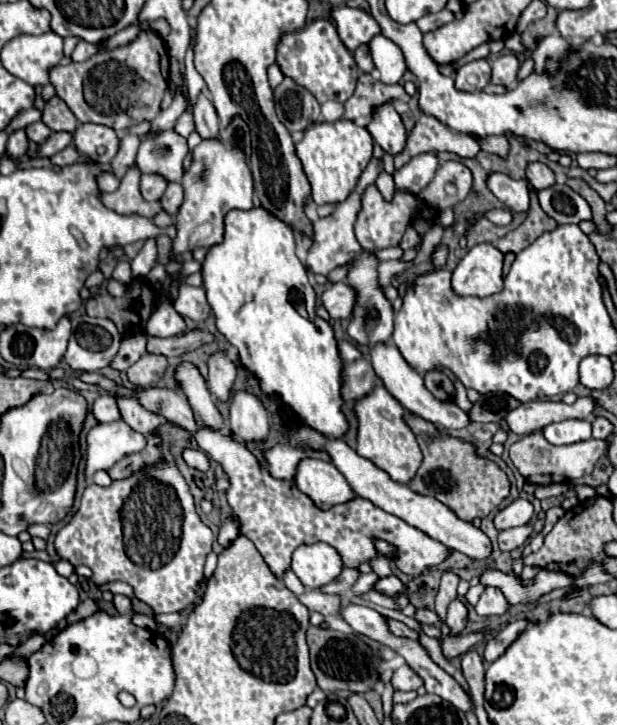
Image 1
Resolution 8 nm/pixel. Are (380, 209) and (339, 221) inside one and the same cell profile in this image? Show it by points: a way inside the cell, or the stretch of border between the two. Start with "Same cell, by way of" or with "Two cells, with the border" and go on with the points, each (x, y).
Two cells, with the border (361, 249), (360, 243), (356, 240), (356, 235), (354, 234), (354, 224), (356, 223), (357, 213), (361, 208), (361, 193), (369, 185), (375, 184)

